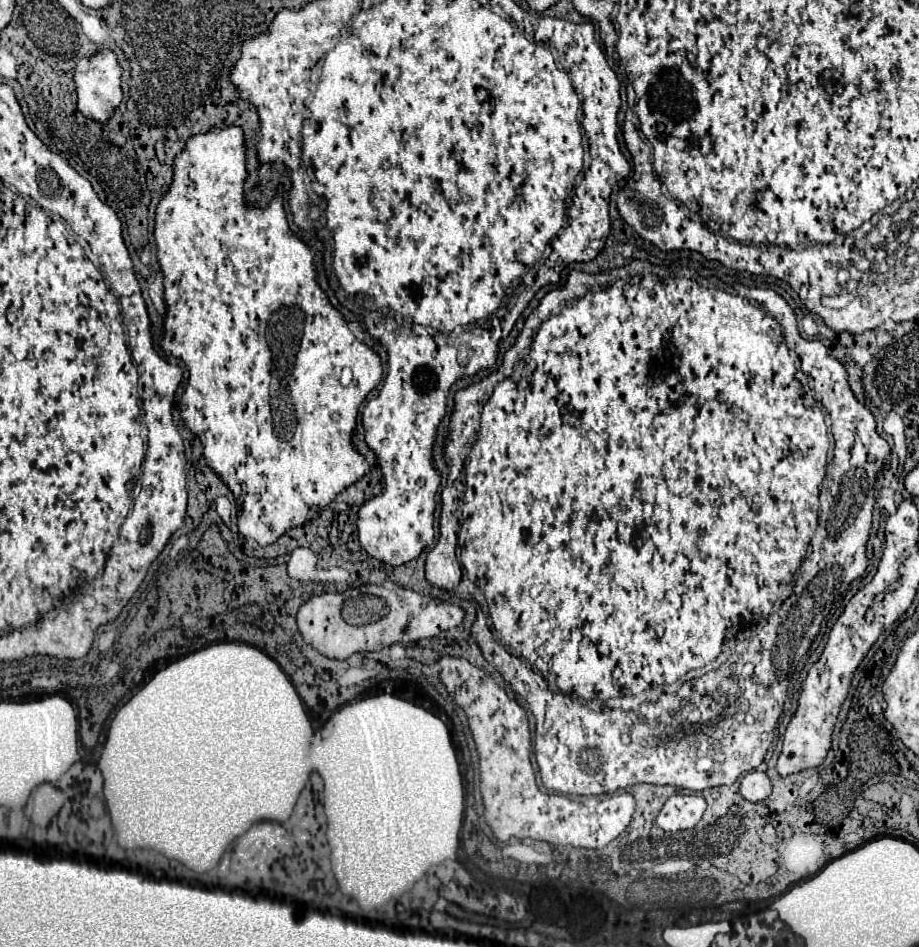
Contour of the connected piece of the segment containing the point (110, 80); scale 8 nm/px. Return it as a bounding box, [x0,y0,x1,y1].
[75,51,123,123]

